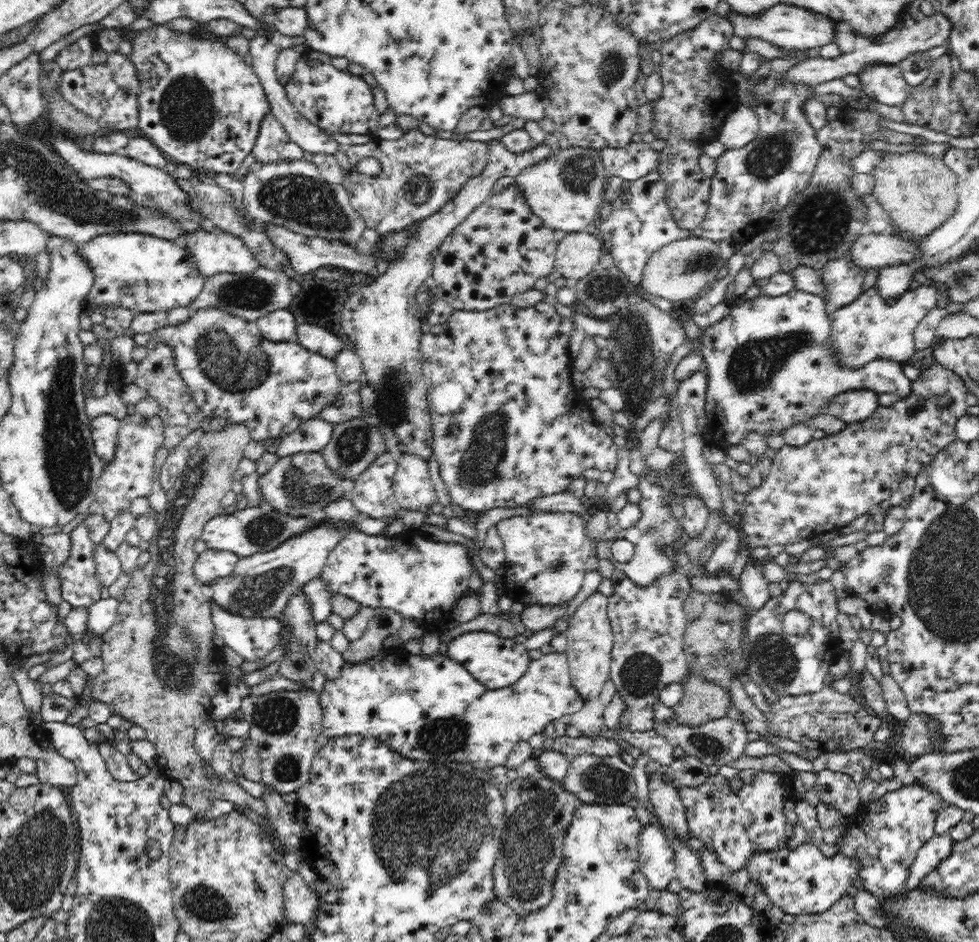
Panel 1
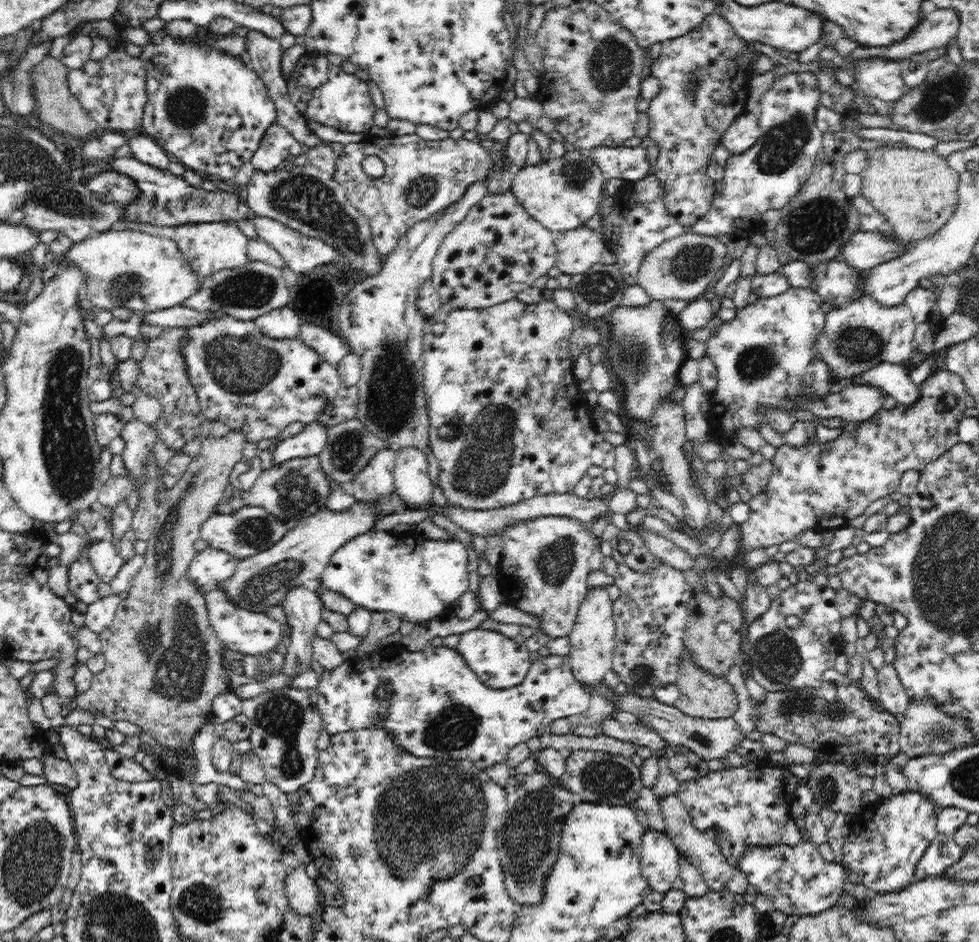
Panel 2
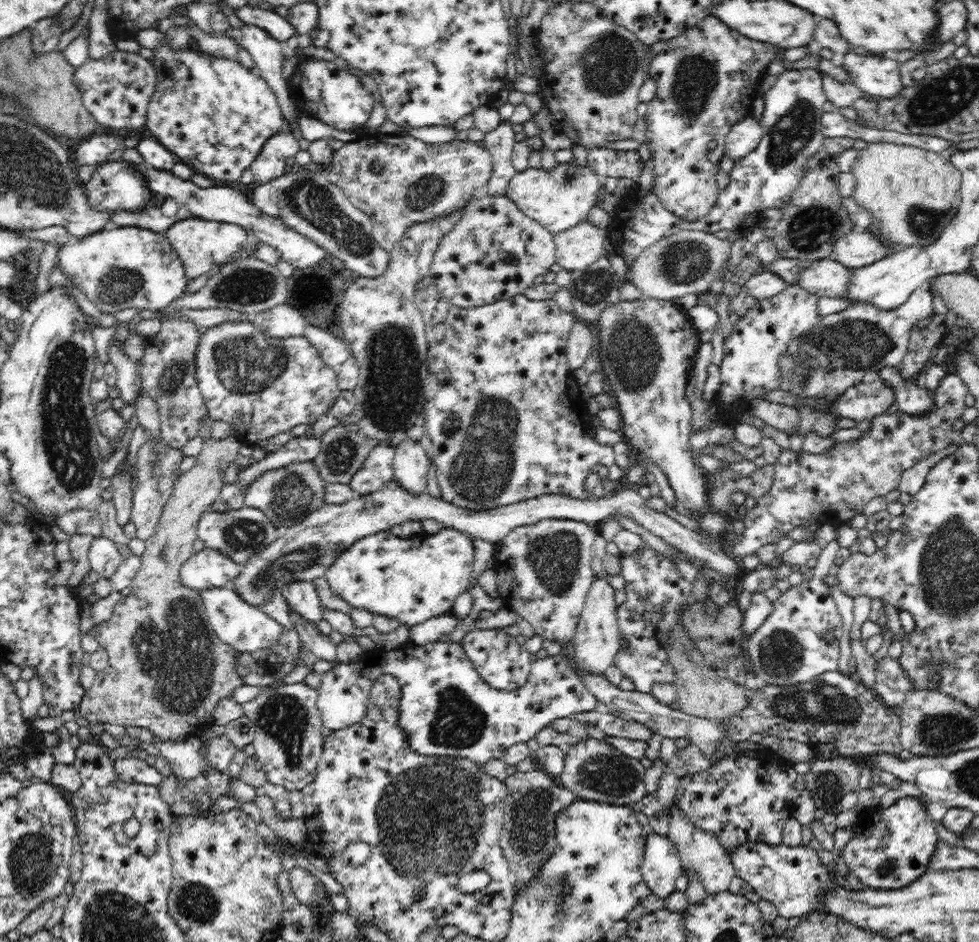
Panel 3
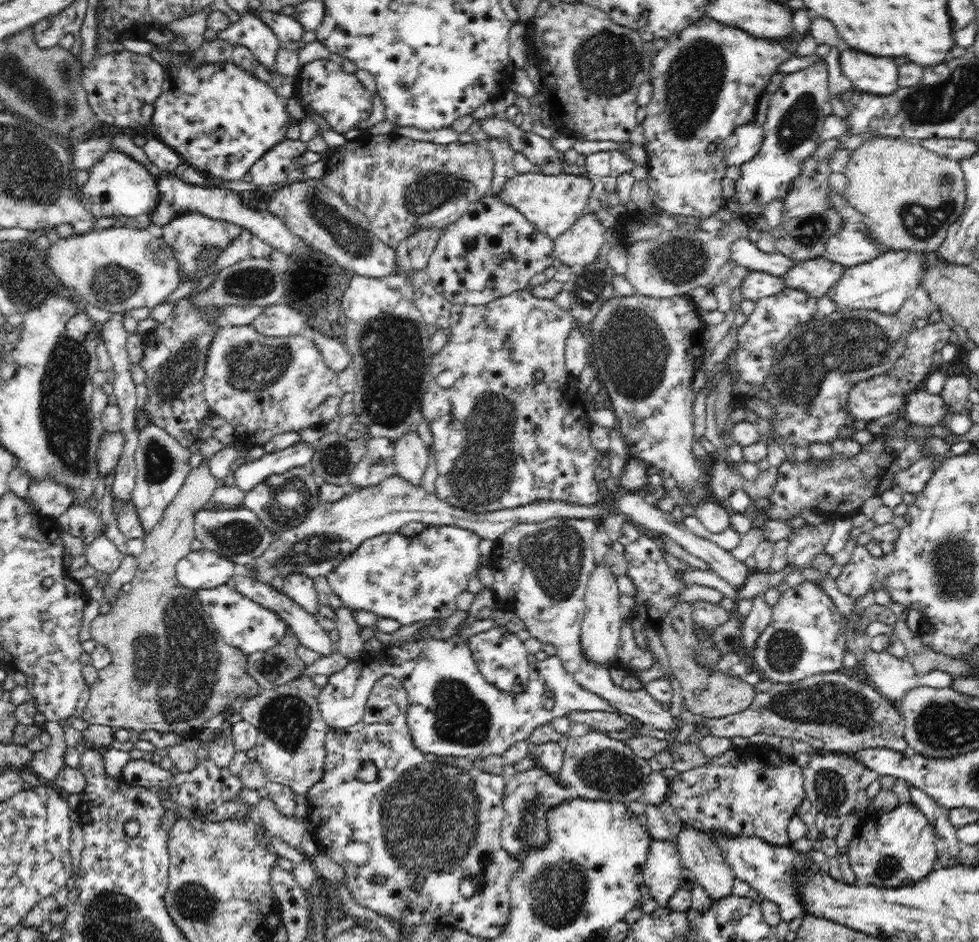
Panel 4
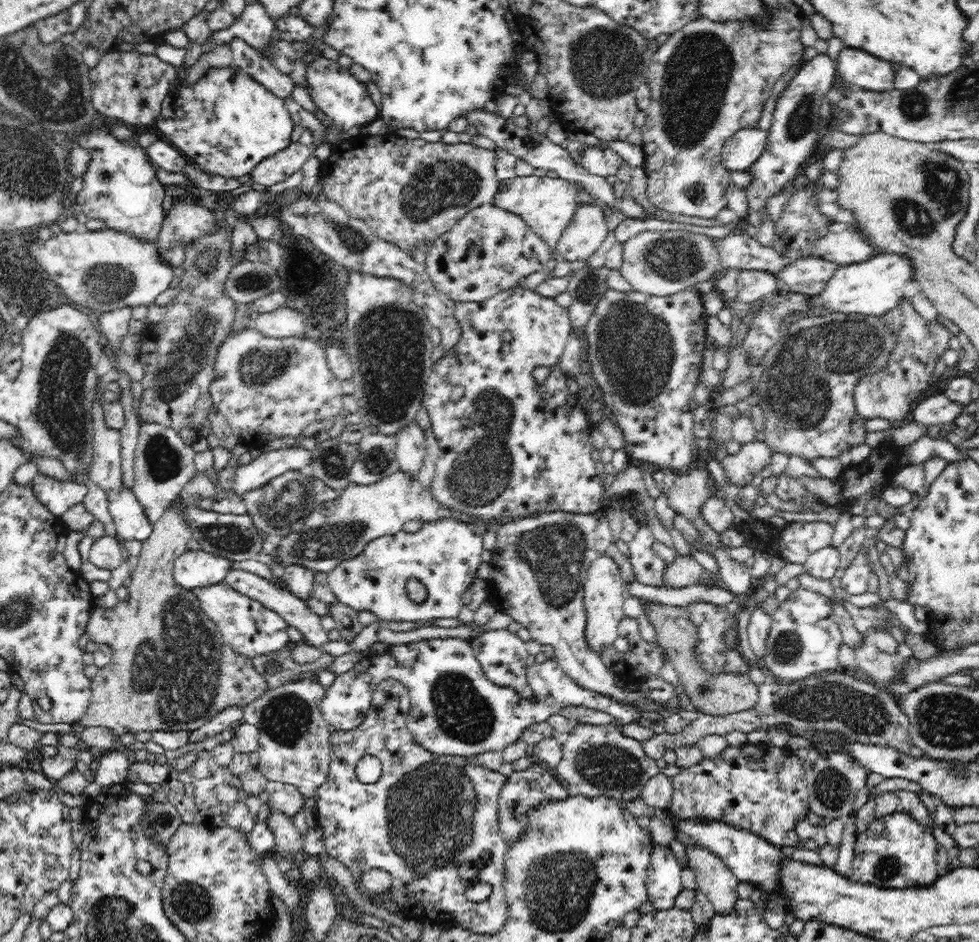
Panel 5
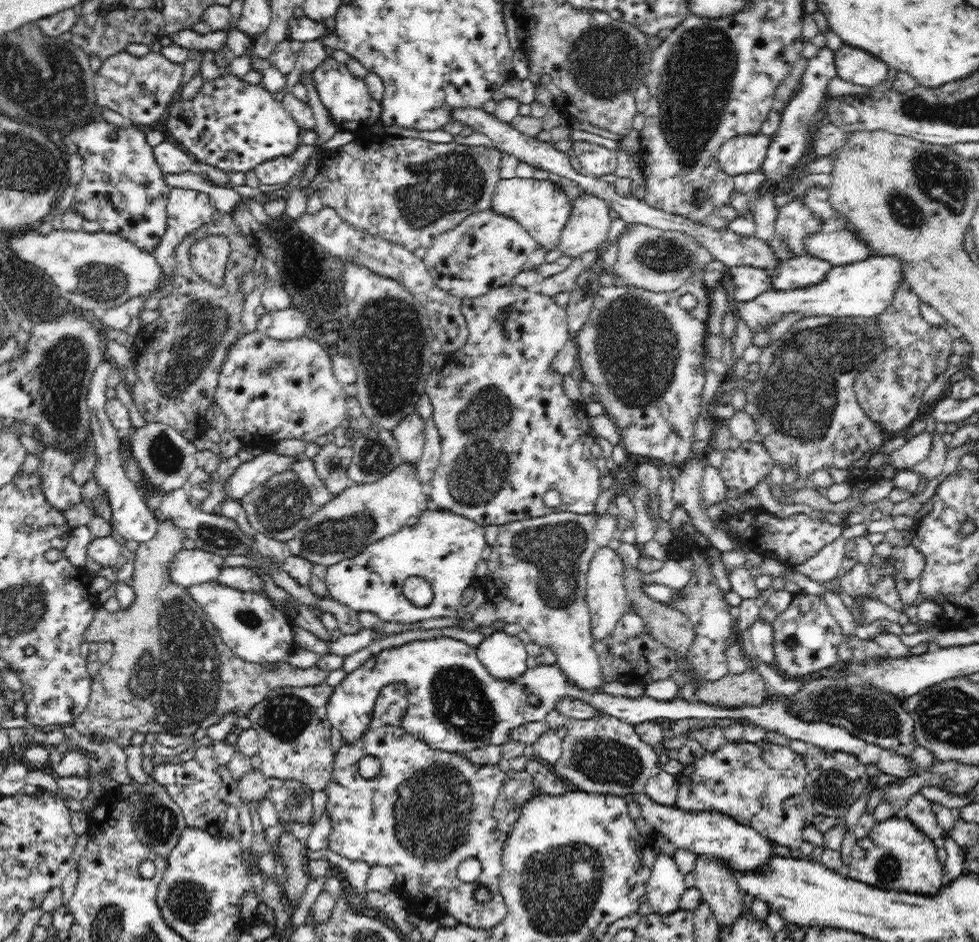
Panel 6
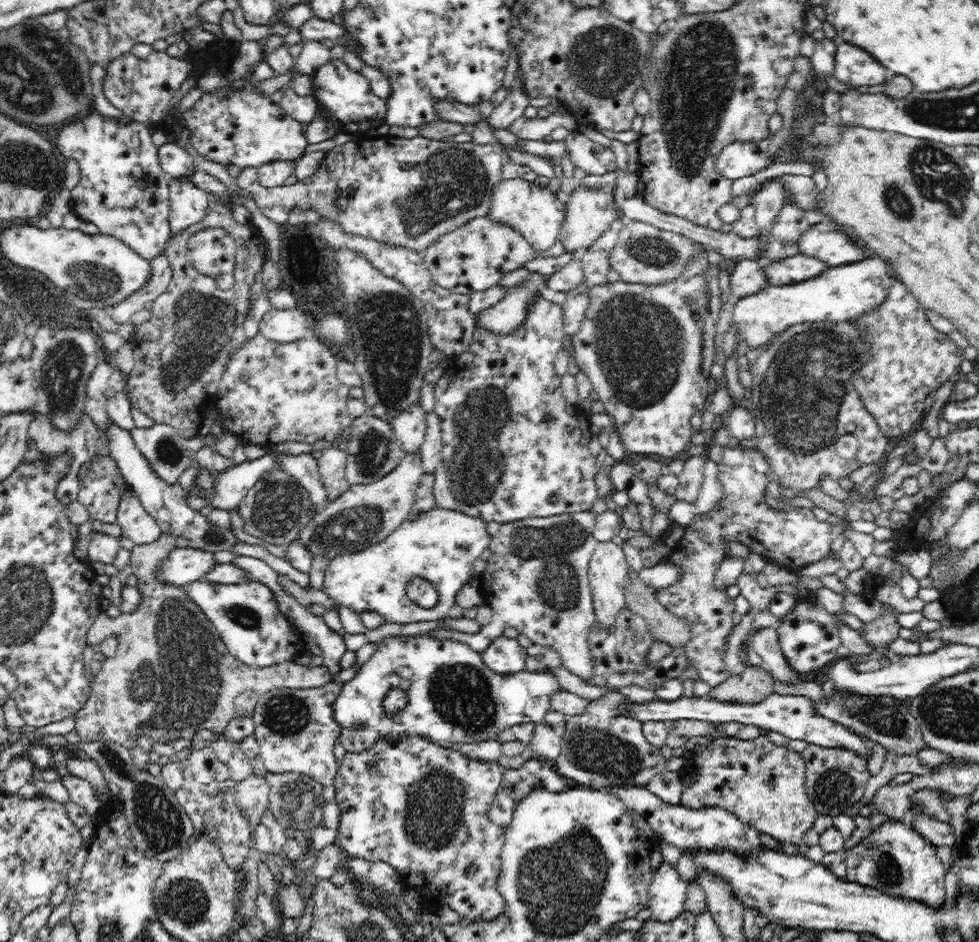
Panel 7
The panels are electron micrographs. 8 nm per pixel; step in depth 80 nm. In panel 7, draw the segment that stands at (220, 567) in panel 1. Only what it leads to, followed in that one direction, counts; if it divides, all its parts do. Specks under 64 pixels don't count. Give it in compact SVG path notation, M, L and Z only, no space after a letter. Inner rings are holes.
M176 547L163 560L159 570L159 579L166 583L184 586L202 580L217 565L214 553Z

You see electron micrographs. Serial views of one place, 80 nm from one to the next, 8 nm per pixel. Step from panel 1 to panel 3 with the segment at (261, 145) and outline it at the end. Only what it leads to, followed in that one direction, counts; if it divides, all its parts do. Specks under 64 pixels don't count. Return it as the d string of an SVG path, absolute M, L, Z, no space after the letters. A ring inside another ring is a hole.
M278 130L249 166L255 180L268 182L272 178L278 178L280 174L284 174L289 169L295 154L300 150L301 144L294 138L291 131Z

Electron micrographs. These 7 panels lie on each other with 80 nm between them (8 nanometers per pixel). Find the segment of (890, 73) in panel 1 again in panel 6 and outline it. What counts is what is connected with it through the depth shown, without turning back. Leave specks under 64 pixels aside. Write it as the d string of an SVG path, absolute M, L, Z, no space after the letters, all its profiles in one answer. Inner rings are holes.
M843 45L835 52L835 69L842 80L874 90L881 88L890 66L861 48Z

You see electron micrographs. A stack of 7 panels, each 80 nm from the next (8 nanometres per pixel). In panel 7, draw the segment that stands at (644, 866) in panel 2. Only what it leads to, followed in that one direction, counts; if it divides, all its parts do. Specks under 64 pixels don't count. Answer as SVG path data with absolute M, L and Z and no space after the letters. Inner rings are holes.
M663 860L663 864L653 872L649 885L648 908L652 911L651 918L670 922L684 912L688 886L688 882L680 879L675 866Z

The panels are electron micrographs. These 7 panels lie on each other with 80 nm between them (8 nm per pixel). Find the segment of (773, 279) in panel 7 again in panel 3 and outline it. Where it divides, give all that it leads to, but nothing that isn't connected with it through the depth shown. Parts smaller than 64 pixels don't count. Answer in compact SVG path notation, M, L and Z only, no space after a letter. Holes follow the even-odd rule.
M836 260L814 261L801 270L797 284L817 297L847 298L853 269Z

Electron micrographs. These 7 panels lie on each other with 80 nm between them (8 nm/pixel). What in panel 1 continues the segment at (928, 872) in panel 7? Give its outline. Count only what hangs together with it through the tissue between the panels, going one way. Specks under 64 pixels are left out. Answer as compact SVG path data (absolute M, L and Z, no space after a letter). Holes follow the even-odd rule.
M914 780L912 784L903 785L895 791L887 792L879 800L870 800L860 808L863 824L846 835L839 852L860 861L859 878L862 879L862 884L867 892L882 899L894 898L903 894L909 878L909 868L920 847L935 835L937 813L944 805L937 792L926 788L919 780Z

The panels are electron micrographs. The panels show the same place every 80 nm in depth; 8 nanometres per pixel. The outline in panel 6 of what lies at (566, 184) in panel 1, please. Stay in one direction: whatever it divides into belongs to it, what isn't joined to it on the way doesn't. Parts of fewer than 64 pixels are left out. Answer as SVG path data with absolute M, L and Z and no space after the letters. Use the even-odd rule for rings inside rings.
M518 175L497 181L491 208L498 214L511 216L536 242L550 251L558 248L559 238L568 222L572 205L566 190L560 184L549 179L522 178Z

